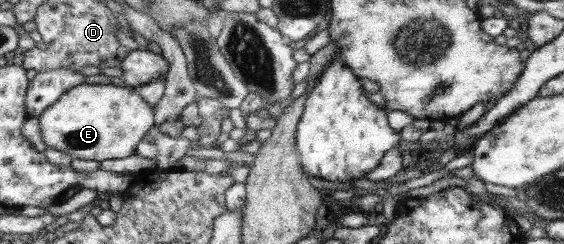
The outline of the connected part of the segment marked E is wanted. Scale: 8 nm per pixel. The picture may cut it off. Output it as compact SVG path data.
M82 83L43 110L38 119L46 148L62 150L72 158L102 162L134 154L144 134L154 126L154 108L132 87Z

